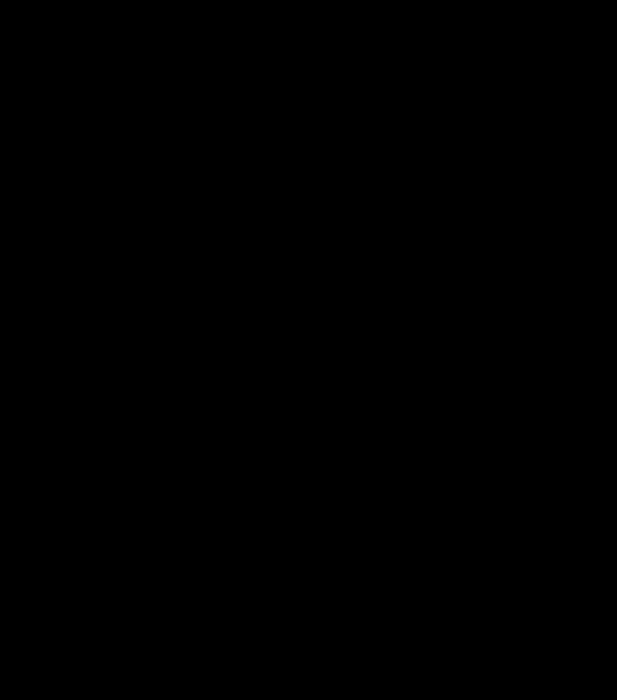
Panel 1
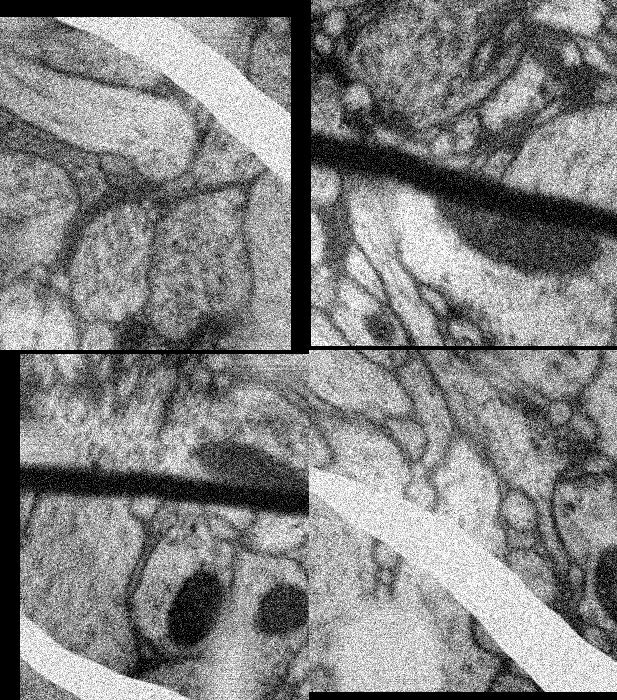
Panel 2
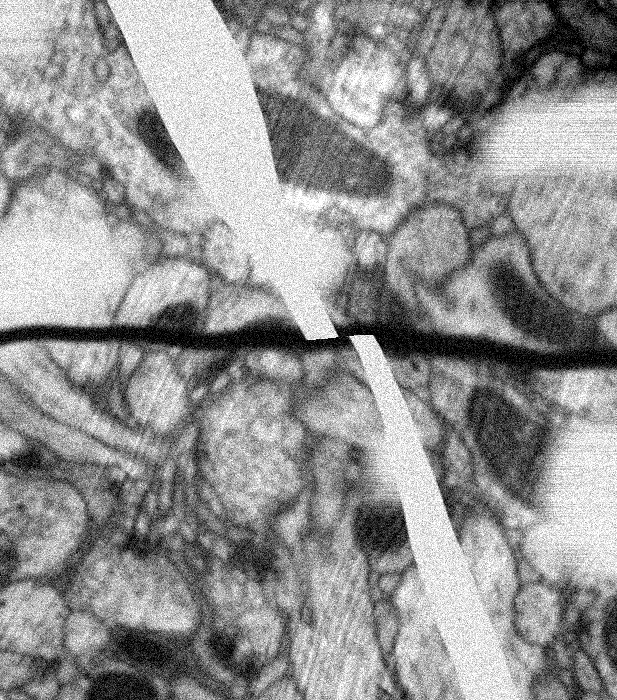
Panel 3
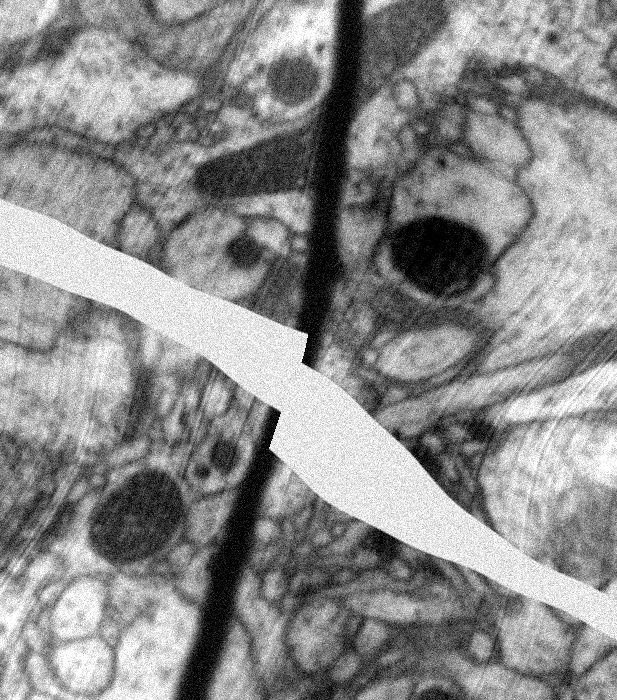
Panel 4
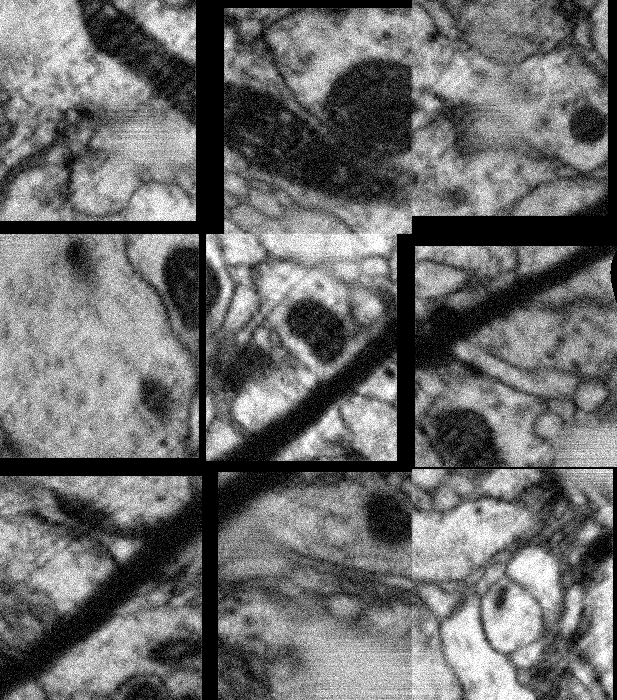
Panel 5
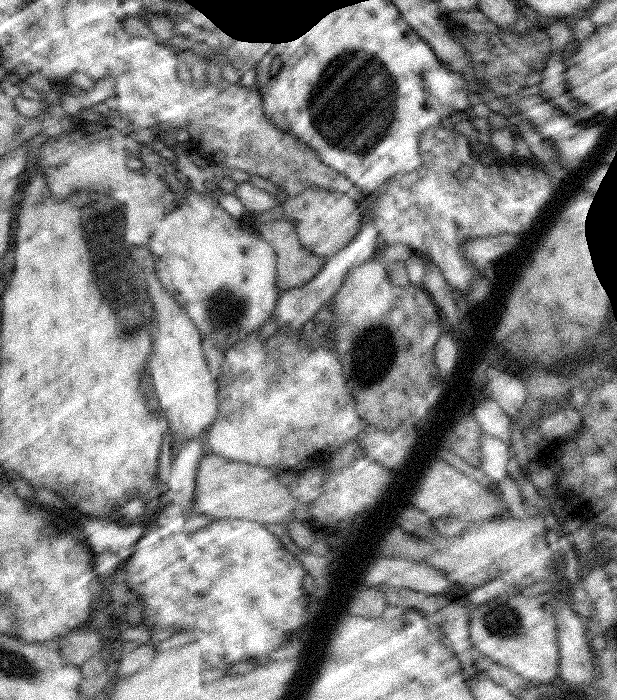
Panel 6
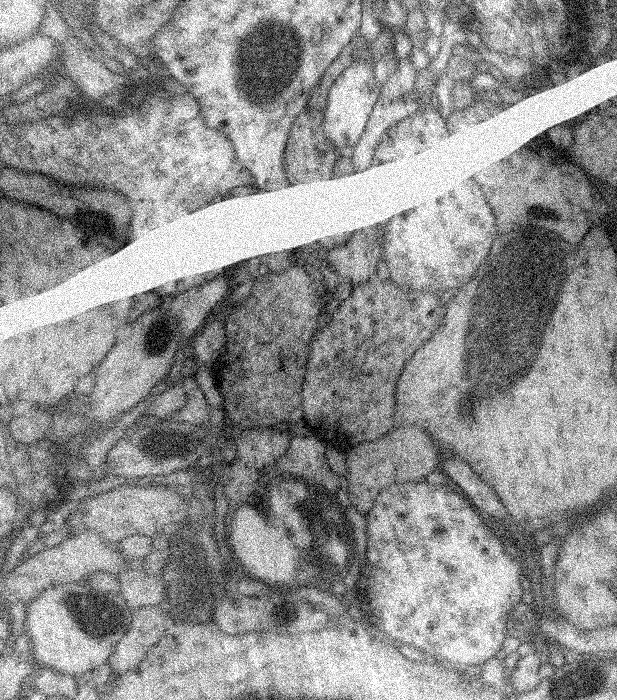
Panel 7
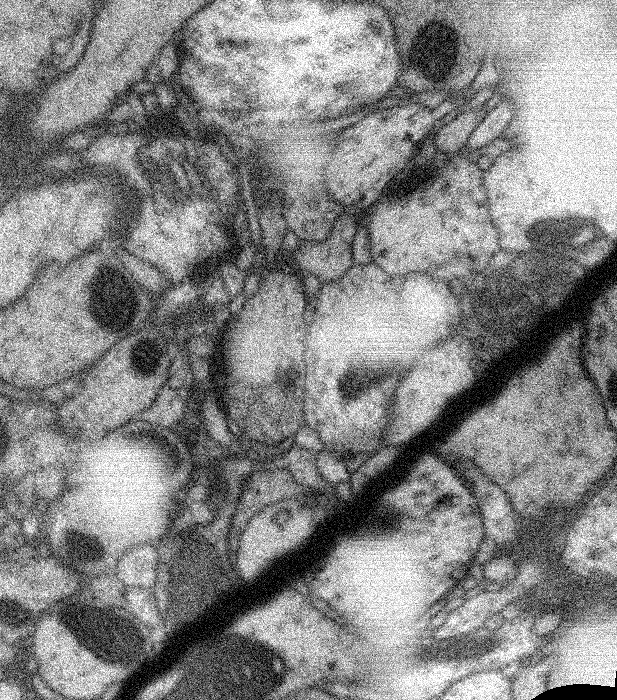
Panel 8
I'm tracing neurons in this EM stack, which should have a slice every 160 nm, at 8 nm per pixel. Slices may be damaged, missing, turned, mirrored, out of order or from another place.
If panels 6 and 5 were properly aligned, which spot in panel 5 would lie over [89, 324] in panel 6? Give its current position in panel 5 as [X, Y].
[76, 368]

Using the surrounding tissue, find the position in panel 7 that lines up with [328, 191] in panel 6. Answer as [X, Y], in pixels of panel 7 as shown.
[307, 133]

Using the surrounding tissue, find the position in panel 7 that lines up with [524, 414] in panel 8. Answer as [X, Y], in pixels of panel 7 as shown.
[539, 447]

